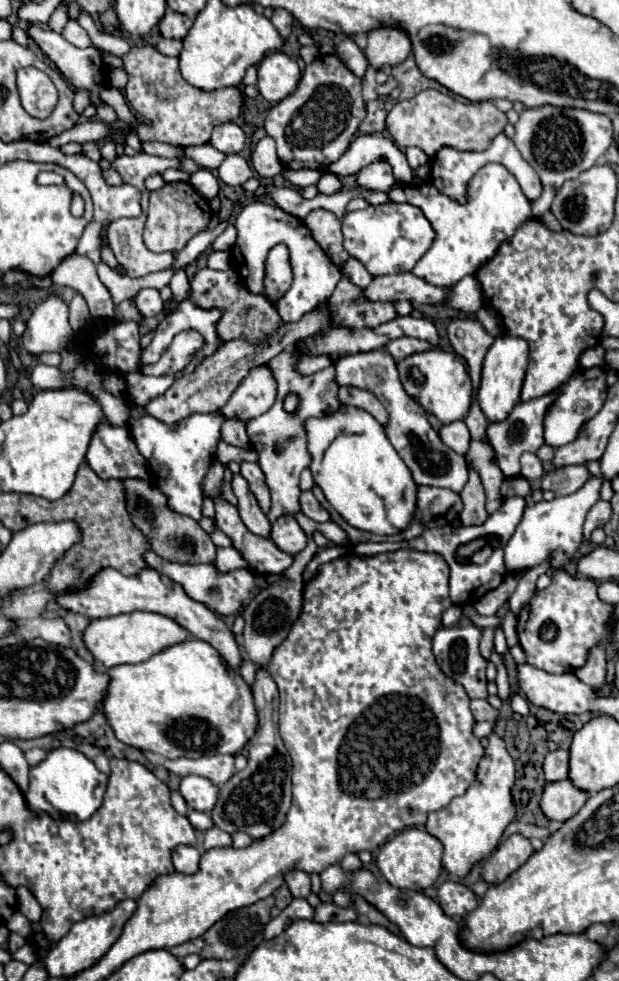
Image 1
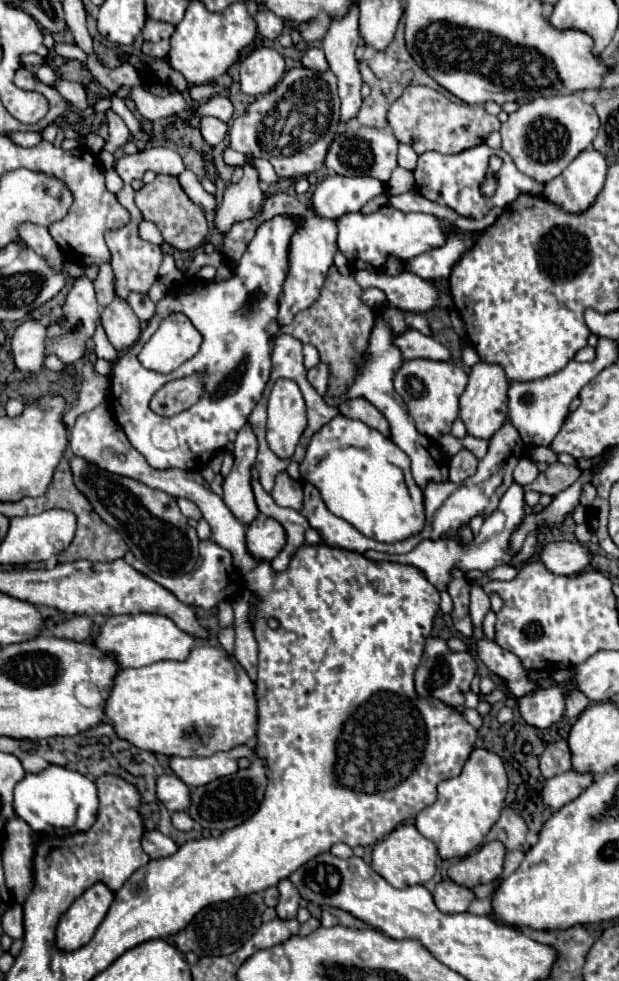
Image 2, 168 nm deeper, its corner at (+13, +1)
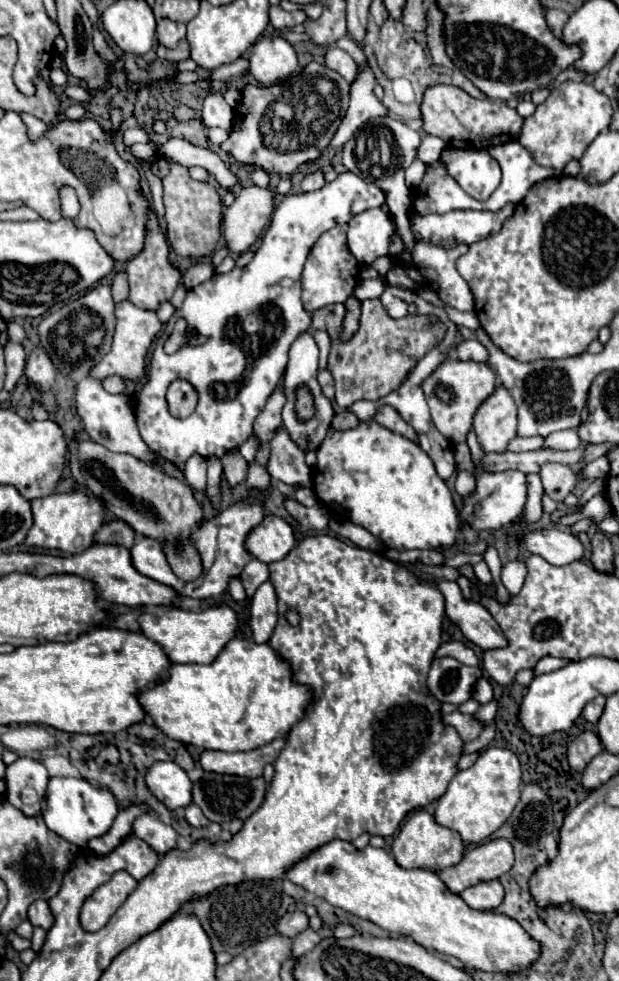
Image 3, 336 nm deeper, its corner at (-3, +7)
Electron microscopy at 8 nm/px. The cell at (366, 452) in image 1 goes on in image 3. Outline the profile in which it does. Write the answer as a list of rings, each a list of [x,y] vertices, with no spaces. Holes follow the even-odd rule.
[[[362,421],[358,423],[358,427],[354,429],[348,429],[348,431],[336,431],[334,427],[328,429],[328,435],[326,439],[322,441],[320,449],[316,451],[318,455],[318,463],[314,467],[314,491],[318,495],[318,499],[322,499],[324,503],[340,503],[346,511],[348,511],[348,519],[364,529],[368,529],[374,537],[378,537],[380,541],[384,541],[386,547],[390,549],[396,549],[396,551],[404,551],[404,549],[434,549],[434,547],[452,547],[454,541],[456,541],[456,531],[458,531],[458,511],[454,507],[454,501],[452,501],[452,493],[450,489],[446,487],[446,483],[436,475],[436,469],[432,465],[432,459],[410,439],[390,431],[390,429],[384,429],[382,425],[378,425],[376,421]]]

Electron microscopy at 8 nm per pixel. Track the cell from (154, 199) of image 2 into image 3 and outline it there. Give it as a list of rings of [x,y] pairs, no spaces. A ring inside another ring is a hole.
[[[170,165],[170,175],[162,179],[166,207],[166,237],[170,247],[182,257],[206,257],[218,237],[222,223],[222,201],[210,183],[200,183],[190,177],[188,167]]]

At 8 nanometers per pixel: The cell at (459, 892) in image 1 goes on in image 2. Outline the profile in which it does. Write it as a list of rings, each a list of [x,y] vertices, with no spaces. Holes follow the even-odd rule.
[[[442,881],[434,889],[434,901],[442,913],[448,913],[448,915],[464,913],[474,901],[474,893],[452,881]]]

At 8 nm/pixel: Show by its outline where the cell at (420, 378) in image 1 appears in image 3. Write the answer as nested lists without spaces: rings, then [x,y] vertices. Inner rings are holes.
[[[442,361],[432,375],[428,375],[422,383],[422,391],[426,395],[426,401],[430,405],[432,421],[436,429],[448,437],[448,441],[462,443],[466,441],[468,431],[472,429],[472,417],[478,409],[478,405],[494,391],[496,387],[496,373],[486,363],[474,363],[474,361]]]

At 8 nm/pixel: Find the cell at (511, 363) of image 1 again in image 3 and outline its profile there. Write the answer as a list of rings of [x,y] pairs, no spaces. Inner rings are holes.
[[[498,383],[474,415],[474,431],[482,449],[486,453],[504,453],[508,441],[516,437],[516,425],[518,409],[512,393]]]

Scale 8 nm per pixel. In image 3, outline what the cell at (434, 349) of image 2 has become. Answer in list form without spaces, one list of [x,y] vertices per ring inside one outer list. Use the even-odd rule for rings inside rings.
[[[464,339],[458,345],[452,345],[448,351],[450,359],[460,359],[460,361],[488,361],[488,351],[484,349],[484,345],[480,345],[480,341],[468,341]]]

